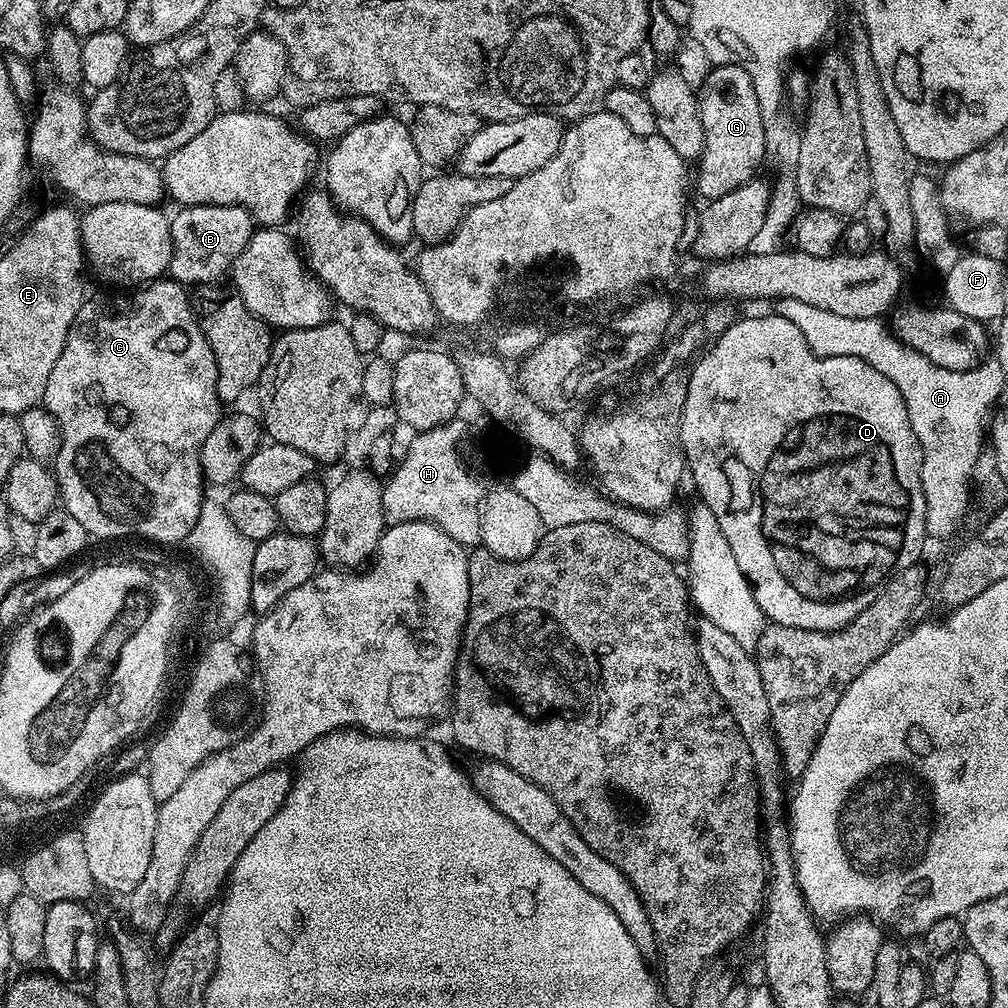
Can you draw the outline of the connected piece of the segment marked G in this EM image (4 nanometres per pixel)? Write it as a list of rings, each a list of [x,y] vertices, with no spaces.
[[[717,64],[711,70],[713,72],[705,78],[704,85],[698,88],[704,149],[698,161],[700,173],[696,176],[696,188],[704,195],[705,201],[716,200],[722,194],[730,194],[730,190],[738,190],[738,186],[757,175],[756,167],[766,160],[762,114],[752,73],[747,72],[742,64]]]

